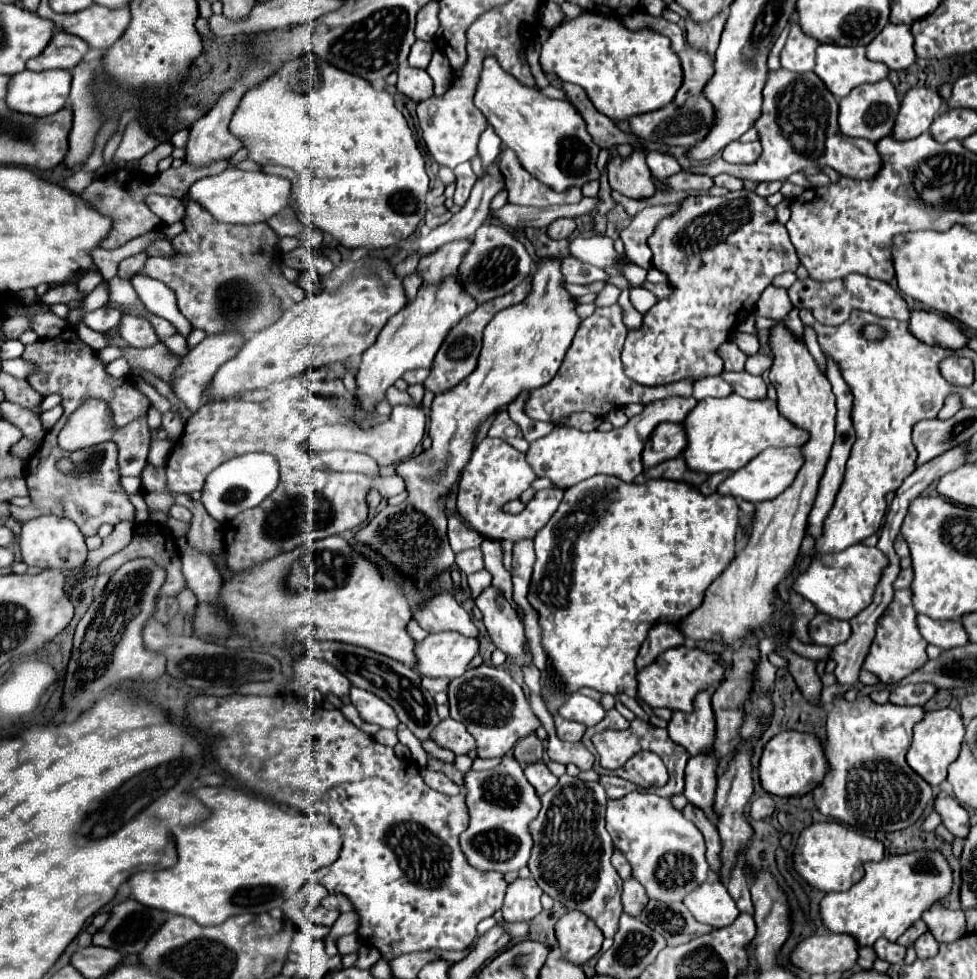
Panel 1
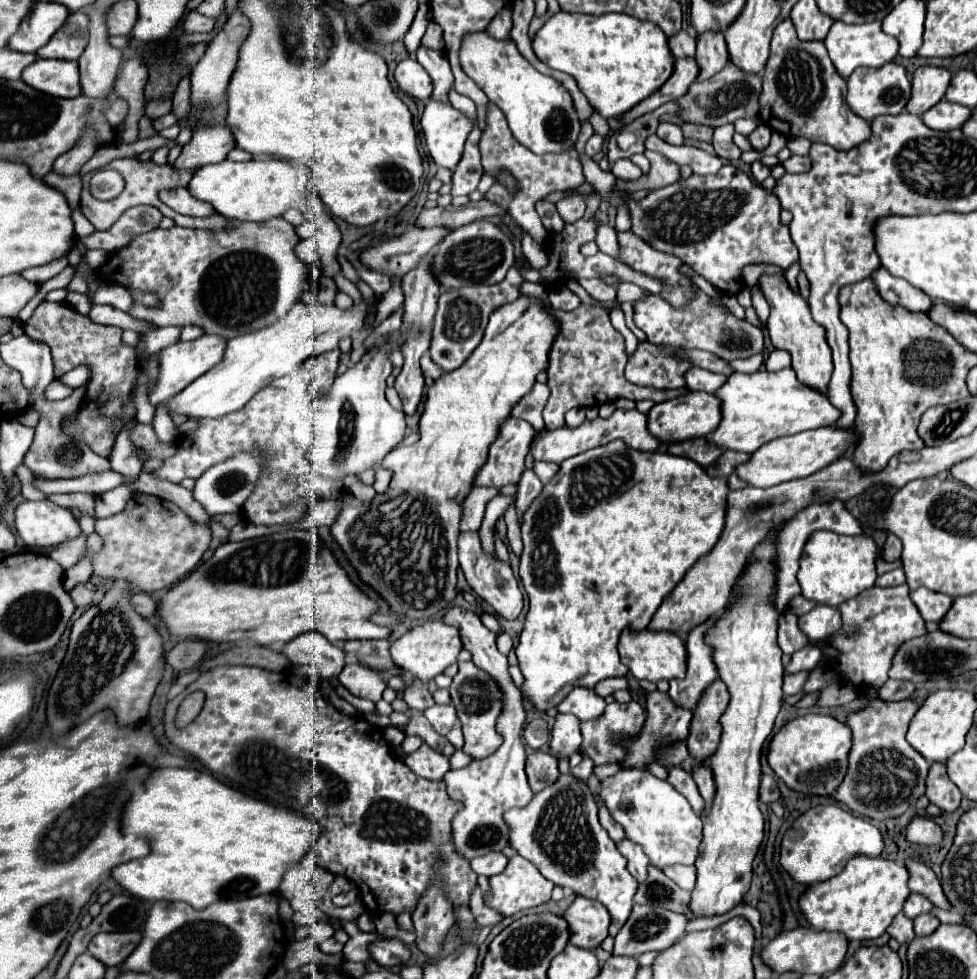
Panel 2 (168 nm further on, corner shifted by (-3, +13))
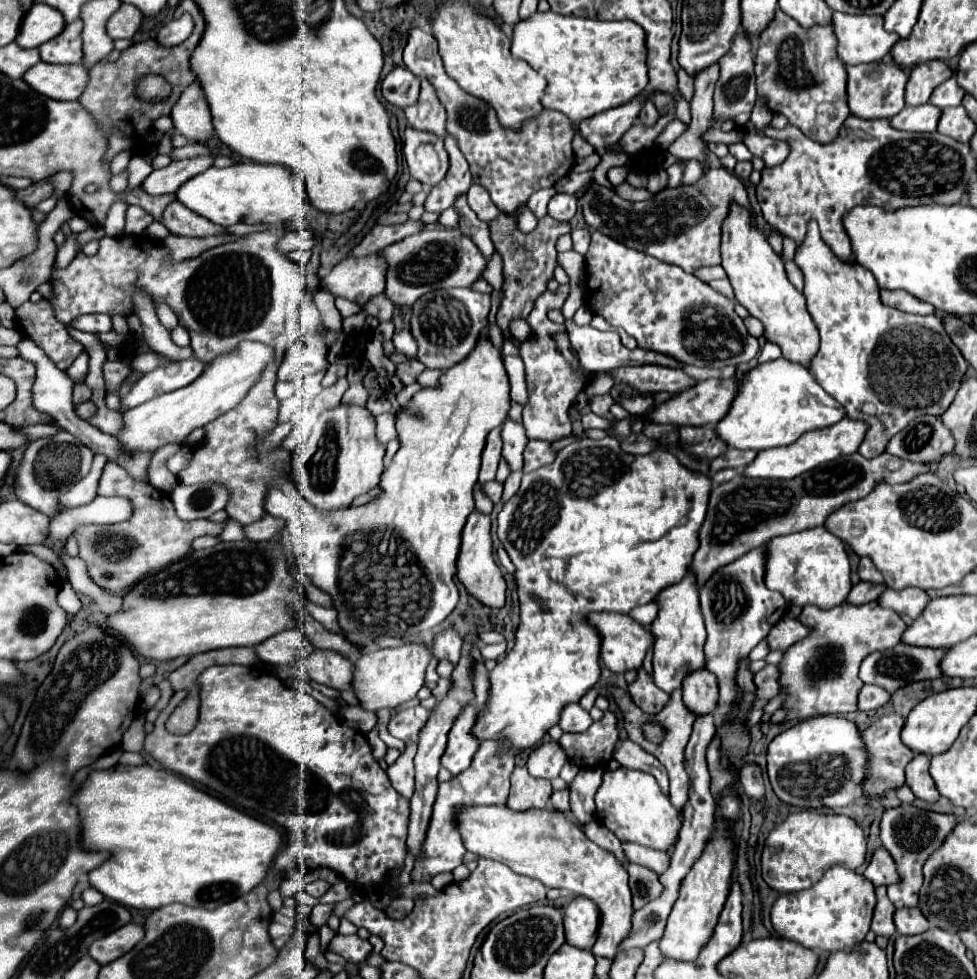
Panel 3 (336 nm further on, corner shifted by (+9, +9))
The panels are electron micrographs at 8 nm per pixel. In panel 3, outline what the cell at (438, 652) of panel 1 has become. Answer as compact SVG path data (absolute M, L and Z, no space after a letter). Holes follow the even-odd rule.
M407 644L401 648L381 648L363 654L353 668L351 688L359 700L359 706L367 712L379 712L381 708L395 710L397 706L413 700L419 688L425 684L425 668L429 664L431 650L425 644Z

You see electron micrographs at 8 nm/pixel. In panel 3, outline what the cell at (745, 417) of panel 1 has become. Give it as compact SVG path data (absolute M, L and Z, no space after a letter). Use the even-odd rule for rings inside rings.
M787 358L757 364L741 382L729 414L715 428L729 446L739 450L789 446L805 432L833 426L845 416L843 406L815 382L813 374Z

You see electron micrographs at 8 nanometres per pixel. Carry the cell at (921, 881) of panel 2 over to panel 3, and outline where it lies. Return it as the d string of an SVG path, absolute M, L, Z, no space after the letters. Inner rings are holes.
M877 848L873 852L873 858L863 874L869 882L873 882L875 886L889 886L891 882L897 882L899 880L899 874L895 870L895 862L893 858L889 856L889 852L885 848Z

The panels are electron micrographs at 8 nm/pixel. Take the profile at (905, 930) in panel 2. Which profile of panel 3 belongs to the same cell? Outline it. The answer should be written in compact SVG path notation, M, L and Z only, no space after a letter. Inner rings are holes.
M877 886L875 888L875 894L877 894L877 906L875 906L871 930L875 934L881 934L881 936L893 936L897 932L895 930L895 924L893 924L895 906L887 898L887 888L885 886Z

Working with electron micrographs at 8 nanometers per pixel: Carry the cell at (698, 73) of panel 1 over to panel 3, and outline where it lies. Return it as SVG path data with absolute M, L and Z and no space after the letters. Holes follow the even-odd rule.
M637 96L631 102L617 106L615 110L605 110L595 118L587 118L577 124L579 134L587 140L597 152L605 152L609 146L617 144L621 136L633 126L643 106L645 96Z

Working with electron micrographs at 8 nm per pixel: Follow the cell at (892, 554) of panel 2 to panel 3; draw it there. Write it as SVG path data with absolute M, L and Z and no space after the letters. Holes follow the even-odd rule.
M861 558L859 562L859 578L863 582L875 582L875 584L883 584L883 574L879 574L879 570L875 570L873 562L869 558Z

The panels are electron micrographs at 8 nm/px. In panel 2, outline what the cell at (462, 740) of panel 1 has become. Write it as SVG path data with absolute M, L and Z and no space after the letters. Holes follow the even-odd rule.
M435 704L433 708L427 708L423 714L425 714L425 718L431 722L433 730L439 732L439 734L443 734L443 736L447 736L449 730L451 730L451 728L457 724L457 720L459 720L453 704L443 704L443 706Z

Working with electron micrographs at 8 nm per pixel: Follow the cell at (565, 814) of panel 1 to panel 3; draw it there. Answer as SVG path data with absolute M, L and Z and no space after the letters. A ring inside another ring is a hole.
M461 806L457 808L455 822L467 852L503 862L517 874L535 878L547 888L569 890L591 898L601 910L599 938L591 952L609 960L615 958L619 942L631 932L633 906L627 870L609 850L593 844L579 826L551 808L511 812L505 806Z

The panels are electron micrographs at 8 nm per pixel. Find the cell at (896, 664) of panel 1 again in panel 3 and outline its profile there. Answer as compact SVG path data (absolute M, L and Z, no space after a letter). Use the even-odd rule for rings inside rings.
M867 602L861 606L839 604L831 610L821 610L817 606L805 606L801 622L807 624L811 636L783 654L779 662L779 690L785 692L783 710L787 710L785 724L795 724L805 718L823 714L851 714L857 712L857 694L863 686L859 680L859 664L863 658L877 650L889 650L899 644L905 632L905 622L897 612L885 610L879 602ZM797 712L801 716L797 716Z

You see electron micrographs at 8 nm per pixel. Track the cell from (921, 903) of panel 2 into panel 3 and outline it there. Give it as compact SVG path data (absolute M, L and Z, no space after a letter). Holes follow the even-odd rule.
M901 804L897 808L889 808L881 816L879 824L879 838L885 850L893 856L897 872L899 872L899 882L891 884L887 888L889 900L895 904L895 908L903 906L917 906L919 902L919 888L923 884L923 864L925 860L943 844L947 834L953 830L953 826L959 822L957 816L953 814L939 814L939 812L927 812L921 808L915 808L911 804Z

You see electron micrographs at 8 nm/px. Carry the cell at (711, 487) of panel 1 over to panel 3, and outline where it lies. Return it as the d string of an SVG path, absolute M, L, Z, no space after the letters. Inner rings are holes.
M729 448L723 456L711 460L711 472L723 470L723 468L735 468L735 470L745 470L753 460L755 460L757 452L755 450L735 450Z

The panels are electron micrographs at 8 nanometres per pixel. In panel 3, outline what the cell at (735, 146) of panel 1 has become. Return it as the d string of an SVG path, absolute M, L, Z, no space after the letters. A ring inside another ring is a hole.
M745 134L743 144L749 148L749 152L765 162L765 166L777 166L781 164L791 148L783 140L773 140L761 134Z

